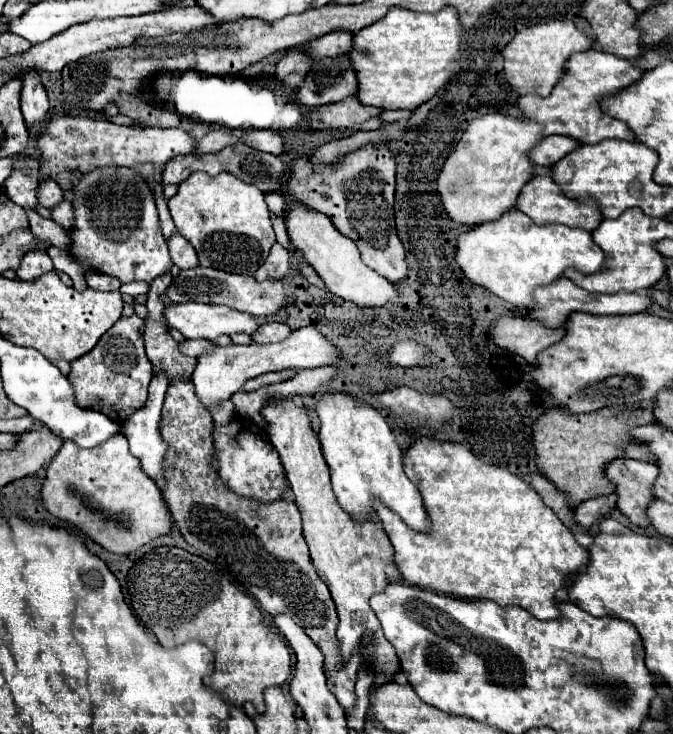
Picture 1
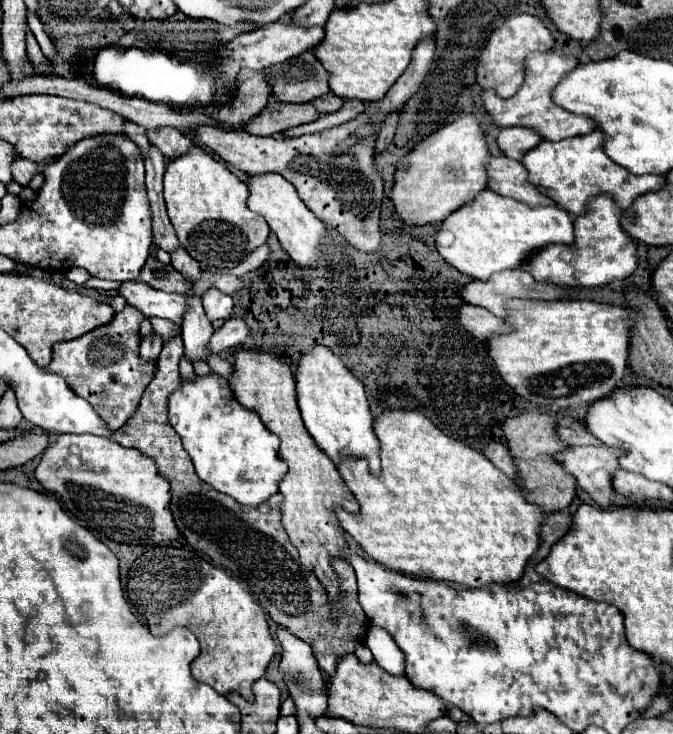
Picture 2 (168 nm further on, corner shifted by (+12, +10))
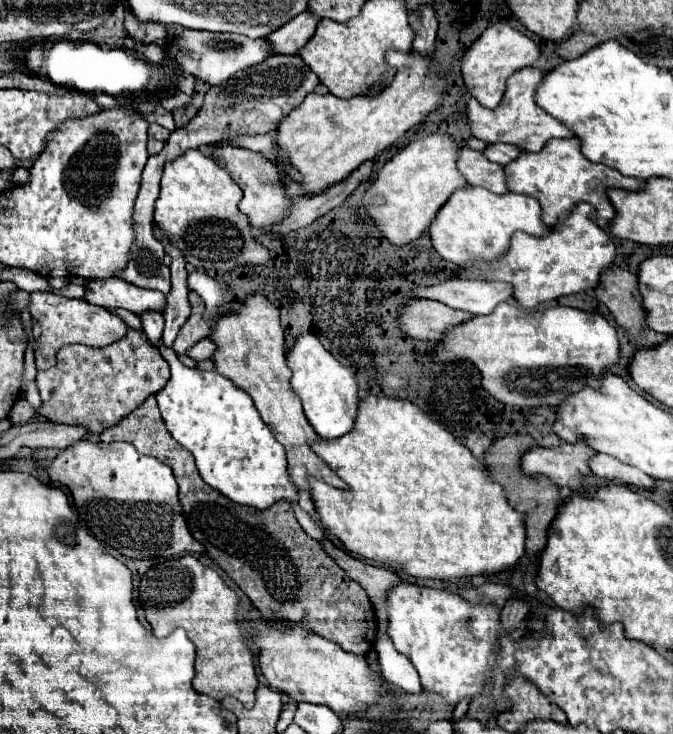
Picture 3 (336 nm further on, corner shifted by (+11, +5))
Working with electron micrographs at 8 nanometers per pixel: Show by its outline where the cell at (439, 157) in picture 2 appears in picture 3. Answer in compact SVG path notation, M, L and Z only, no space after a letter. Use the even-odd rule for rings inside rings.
M435 133L407 145L377 173L377 179L363 197L363 205L375 227L393 245L407 245L419 239L451 193L467 185L455 165L457 151L459 147L449 135Z

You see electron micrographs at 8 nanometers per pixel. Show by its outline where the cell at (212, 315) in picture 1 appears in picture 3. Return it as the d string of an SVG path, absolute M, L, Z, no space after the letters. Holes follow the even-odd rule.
M119 277L87 281L85 289L87 289L87 293L83 297L85 301L107 307L107 309L121 307L135 315L141 315L145 311L163 311L165 309L163 293L129 285L127 281L121 281Z

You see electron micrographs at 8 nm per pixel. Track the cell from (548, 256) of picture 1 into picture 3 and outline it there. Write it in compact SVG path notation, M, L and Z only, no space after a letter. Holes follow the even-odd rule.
M471 185L457 189L445 201L441 211L429 225L429 235L435 251L455 265L467 265L477 257L485 261L499 257L509 247L511 235L515 231L525 231L537 237L543 237L551 231L541 221L539 201L531 195L519 195L519 193L495 195L483 187L471 187Z

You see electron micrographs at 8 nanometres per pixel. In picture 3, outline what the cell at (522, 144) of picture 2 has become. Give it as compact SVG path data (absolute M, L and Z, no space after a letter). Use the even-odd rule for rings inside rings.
M495 143L495 145L487 145L483 155L493 161L493 163L499 163L499 165L507 165L511 163L513 159L517 159L521 153L521 149L513 147L513 145L505 145L505 143Z

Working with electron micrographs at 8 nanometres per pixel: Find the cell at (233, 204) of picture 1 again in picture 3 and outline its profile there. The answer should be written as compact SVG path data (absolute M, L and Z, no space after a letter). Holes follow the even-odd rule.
M187 149L181 157L169 161L163 167L161 175L161 193L155 201L155 221L157 227L165 233L171 245L175 245L187 263L191 263L195 269L213 269L213 271L229 271L237 265L251 265L251 263L267 263L269 251L253 239L249 219L239 211L241 201L241 187L225 173L211 157L203 155L199 149Z

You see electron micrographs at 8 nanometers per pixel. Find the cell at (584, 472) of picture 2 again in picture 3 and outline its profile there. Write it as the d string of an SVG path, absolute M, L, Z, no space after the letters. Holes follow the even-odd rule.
M585 441L559 443L557 447L529 447L521 455L521 471L525 475L541 473L549 477L557 487L569 487L571 491L587 493L583 483L589 477L589 457L593 449Z

